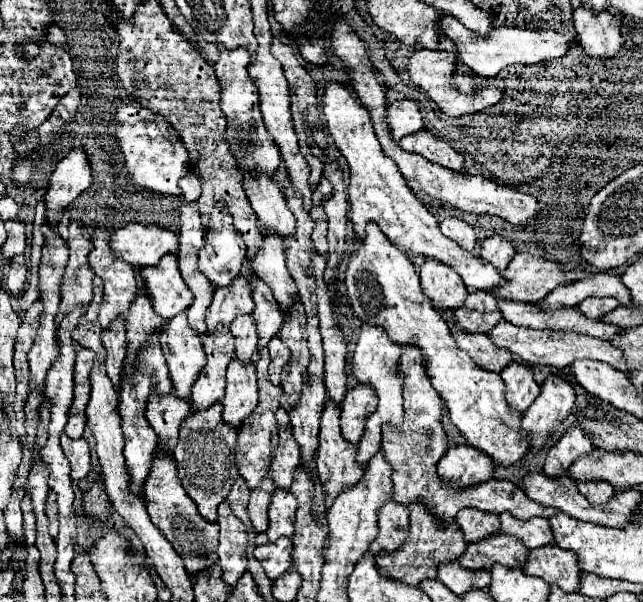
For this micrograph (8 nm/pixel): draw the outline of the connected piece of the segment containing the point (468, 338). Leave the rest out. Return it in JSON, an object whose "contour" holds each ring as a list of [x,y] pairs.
{"contour":[[[443,310],[441,316],[445,318],[445,322],[449,324],[451,336],[457,342],[457,346],[461,350],[465,350],[475,364],[479,364],[485,370],[491,372],[501,372],[511,360],[519,360],[517,356],[513,356],[513,352],[507,352],[505,348],[497,348],[493,346],[493,342],[485,336],[485,334],[473,334],[467,332],[453,316],[453,310]]]}

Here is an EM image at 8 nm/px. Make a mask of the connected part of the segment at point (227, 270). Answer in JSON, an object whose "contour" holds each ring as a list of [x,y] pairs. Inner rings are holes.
{"contour":[[[217,204],[205,236],[205,246],[199,252],[199,270],[215,288],[231,286],[241,272],[245,250],[241,232],[233,228],[231,216]]]}

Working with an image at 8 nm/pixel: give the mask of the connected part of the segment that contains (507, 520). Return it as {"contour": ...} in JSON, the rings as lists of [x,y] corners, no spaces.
{"contour":[[[509,512],[501,514],[501,532],[511,534],[517,540],[523,540],[523,544],[533,550],[545,544],[553,542],[553,534],[549,528],[549,520],[545,518],[531,518],[531,520],[517,520]]]}

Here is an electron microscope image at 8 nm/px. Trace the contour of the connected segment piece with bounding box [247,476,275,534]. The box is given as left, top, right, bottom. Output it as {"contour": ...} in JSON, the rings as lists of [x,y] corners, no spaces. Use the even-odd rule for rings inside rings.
{"contour":[[[269,476],[261,482],[261,486],[251,490],[247,512],[257,534],[267,530],[267,506],[269,506],[269,496],[273,494],[273,490],[275,490],[275,484]]]}

